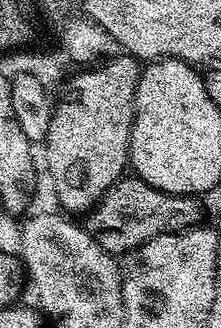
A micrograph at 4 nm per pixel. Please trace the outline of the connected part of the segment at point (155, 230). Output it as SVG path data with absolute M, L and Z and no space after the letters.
M126 175L115 182L99 199L85 218L85 228L112 255L129 255L145 241L151 241L165 233L182 233L186 229L201 226L202 205L197 196L188 193L165 193L152 187L137 175Z

